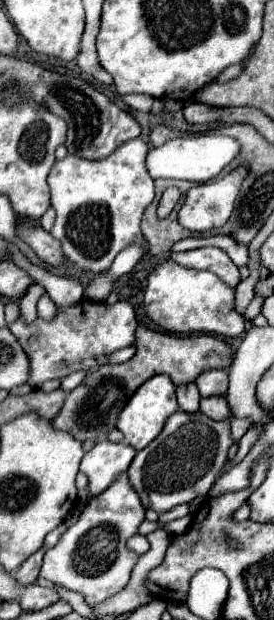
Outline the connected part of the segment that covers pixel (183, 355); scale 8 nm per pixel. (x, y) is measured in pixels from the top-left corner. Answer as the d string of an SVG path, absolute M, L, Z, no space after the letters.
M138 325L134 347L136 353L130 361L122 365L102 365L94 369L92 373L88 373L80 387L66 395L62 411L54 417L54 425L58 429L72 433L80 441L102 441L106 439L108 431L114 429L118 413L126 407L134 391L152 375L166 373L176 385L182 385L194 381L202 371L206 371L206 367L228 369L232 365L232 349L212 335L178 337L170 333L156 333L152 329L146 329L144 325Z

